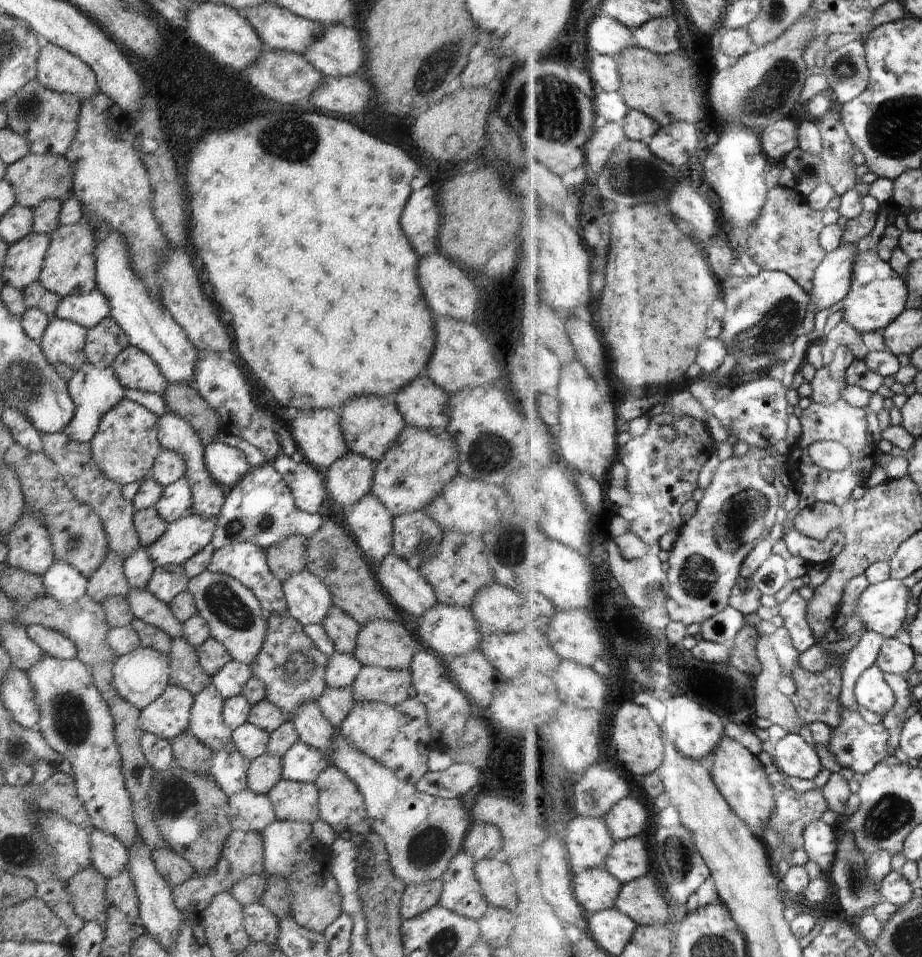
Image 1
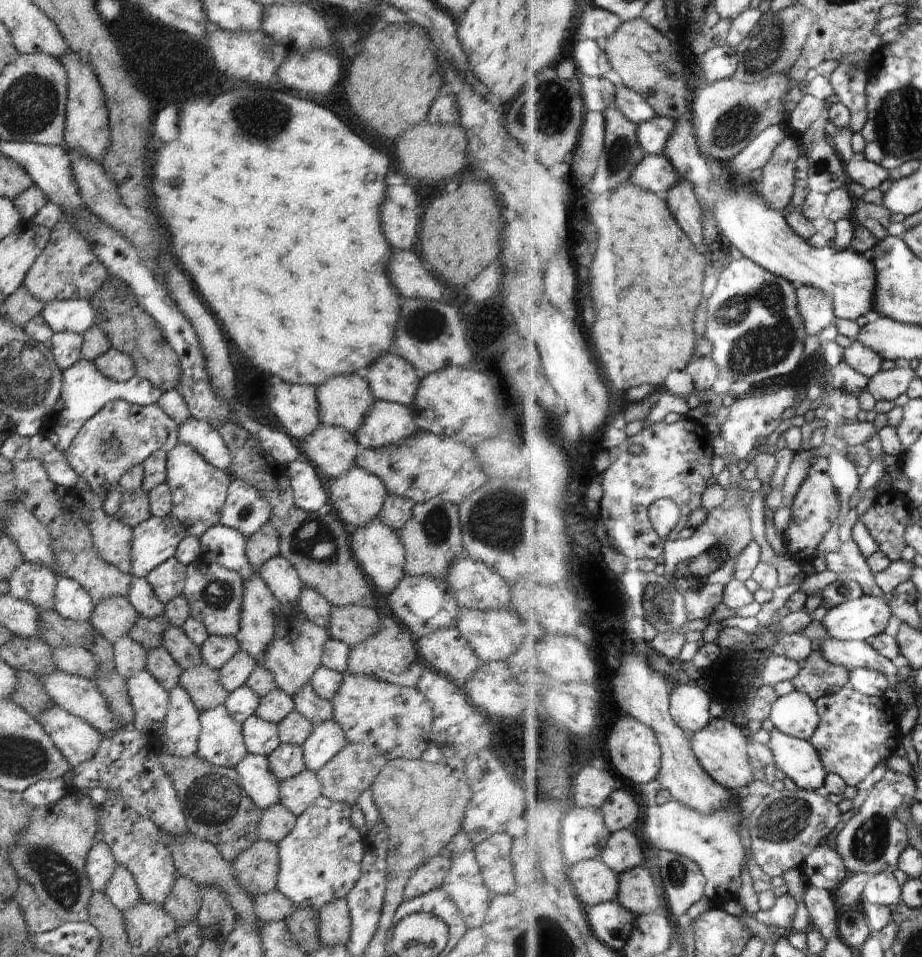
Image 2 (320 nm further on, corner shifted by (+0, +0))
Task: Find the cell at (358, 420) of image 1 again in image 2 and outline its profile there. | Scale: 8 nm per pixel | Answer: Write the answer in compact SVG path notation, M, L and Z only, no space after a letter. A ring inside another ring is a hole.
M356 373L330 377L327 381L315 387L318 401L318 414L325 425L339 426L355 434L355 430L363 423L363 418L376 400L370 390L370 385Z

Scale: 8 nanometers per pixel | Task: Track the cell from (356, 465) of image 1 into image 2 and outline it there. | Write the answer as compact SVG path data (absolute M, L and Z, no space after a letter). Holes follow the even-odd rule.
M320 422L319 427L298 444L307 460L326 478L338 478L356 465L359 449L356 437L339 426Z

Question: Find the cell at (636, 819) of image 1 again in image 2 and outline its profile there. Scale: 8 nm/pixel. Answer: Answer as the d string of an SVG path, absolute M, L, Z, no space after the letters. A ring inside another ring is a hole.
M618 790L614 796L608 799L602 809L605 822L612 834L620 832L624 828L630 828L640 818L640 804L626 790Z

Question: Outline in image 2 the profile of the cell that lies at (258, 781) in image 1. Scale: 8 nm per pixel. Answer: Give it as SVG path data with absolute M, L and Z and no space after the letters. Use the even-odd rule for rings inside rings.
M280 743L280 746L277 746L276 750L267 757L270 770L280 782L308 770L302 747L298 745Z

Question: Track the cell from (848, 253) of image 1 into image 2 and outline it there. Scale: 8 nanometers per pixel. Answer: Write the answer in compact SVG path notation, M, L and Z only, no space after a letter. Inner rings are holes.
M801 285L799 289L800 310L805 320L808 320L810 335L820 335L828 326L833 326L835 306L827 291L812 285Z

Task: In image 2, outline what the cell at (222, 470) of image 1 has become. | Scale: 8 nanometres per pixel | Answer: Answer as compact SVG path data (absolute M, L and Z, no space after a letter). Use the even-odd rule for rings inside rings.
M188 417L179 424L178 444L190 445L212 466L228 470L231 454L224 439L212 428L208 420Z

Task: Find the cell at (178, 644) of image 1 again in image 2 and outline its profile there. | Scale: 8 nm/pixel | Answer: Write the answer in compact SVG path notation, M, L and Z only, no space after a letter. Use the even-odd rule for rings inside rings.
M205 663L183 670L178 686L190 695L200 712L224 705L229 693L220 682L219 669L213 669Z

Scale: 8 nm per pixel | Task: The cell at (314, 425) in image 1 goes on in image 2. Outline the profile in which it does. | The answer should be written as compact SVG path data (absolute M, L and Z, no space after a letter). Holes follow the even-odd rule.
M278 382L272 386L270 394L268 394L268 400L270 400L270 408L274 411L278 422L286 428L286 433L293 437L297 442L301 442L308 434L313 433L321 422L318 414L318 401L316 398L316 389L312 385L292 384L288 386L288 382Z

